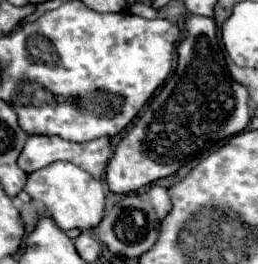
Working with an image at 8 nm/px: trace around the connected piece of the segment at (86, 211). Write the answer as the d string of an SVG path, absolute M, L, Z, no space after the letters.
M56 161L56 163L50 163L50 165L30 173L28 183L24 185L24 191L32 199L38 199L46 205L50 217L56 221L56 225L62 231L70 231L70 229L90 231L90 229L96 229L104 217L106 195L104 195L102 181L94 179L84 169L80 169L72 163L66 163L66 161Z

